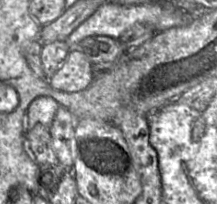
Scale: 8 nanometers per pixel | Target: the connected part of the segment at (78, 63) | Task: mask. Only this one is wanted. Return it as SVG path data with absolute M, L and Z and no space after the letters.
M70 50L66 60L52 75L48 83L57 91L77 93L88 88L93 77L93 64L85 54L77 50Z

